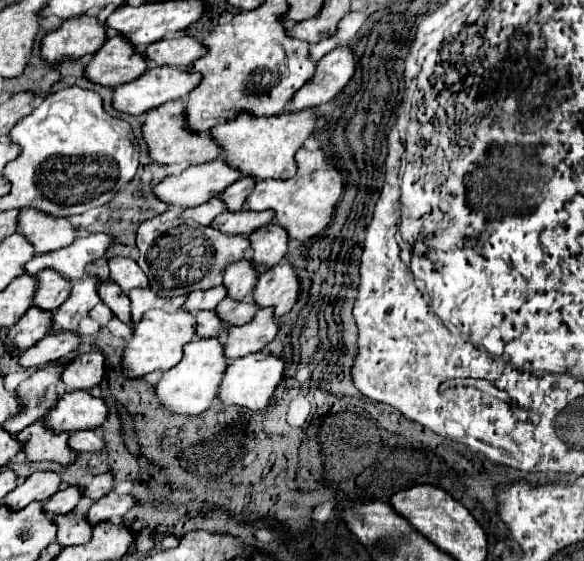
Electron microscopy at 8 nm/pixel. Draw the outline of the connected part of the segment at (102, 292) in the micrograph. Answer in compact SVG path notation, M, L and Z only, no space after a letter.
M112 280L102 282L102 286L98 286L98 296L100 300L114 312L114 316L118 316L122 322L130 322L130 300L128 296L120 290L120 286Z

